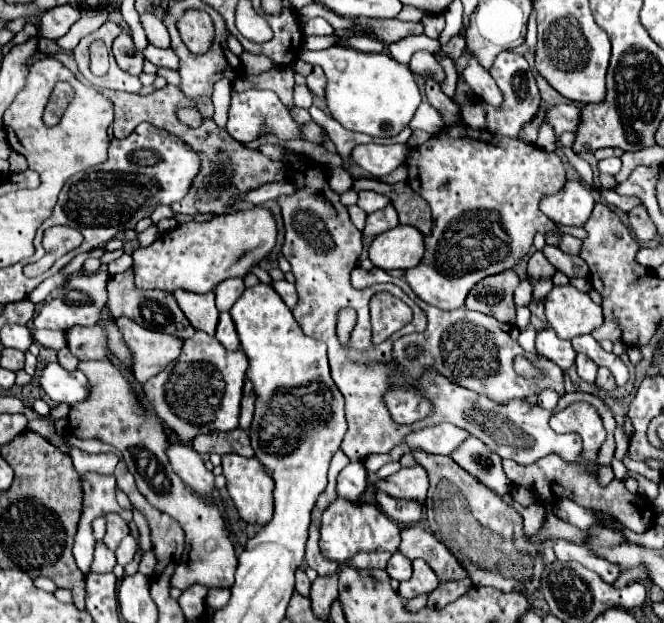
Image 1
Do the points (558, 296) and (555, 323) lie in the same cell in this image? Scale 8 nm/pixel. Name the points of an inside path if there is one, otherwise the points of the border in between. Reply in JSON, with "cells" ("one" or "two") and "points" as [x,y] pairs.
{"cells":"one","points":[[555,306],[553,320]]}

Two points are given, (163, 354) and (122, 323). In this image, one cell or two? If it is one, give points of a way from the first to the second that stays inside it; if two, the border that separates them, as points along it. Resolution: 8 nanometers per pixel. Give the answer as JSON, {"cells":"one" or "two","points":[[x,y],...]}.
{"cells":"one","points":[[147,338]]}

